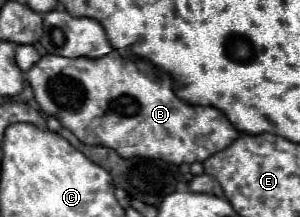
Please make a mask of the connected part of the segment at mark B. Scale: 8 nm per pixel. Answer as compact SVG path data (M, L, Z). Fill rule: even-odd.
M117 50L101 58L63 58L47 54L27 72L27 80L33 88L37 104L45 114L55 116L83 144L101 144L113 148L121 158L143 156L159 158L171 164L203 162L239 138L239 132L221 110L211 106L189 106L183 100L179 102L172 88L171 77L162 71L143 72L141 63L144 63L143 59L123 58Z

